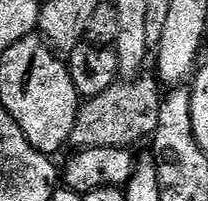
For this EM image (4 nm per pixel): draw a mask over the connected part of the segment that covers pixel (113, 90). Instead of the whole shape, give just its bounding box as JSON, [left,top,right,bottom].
[69,76,161,150]

